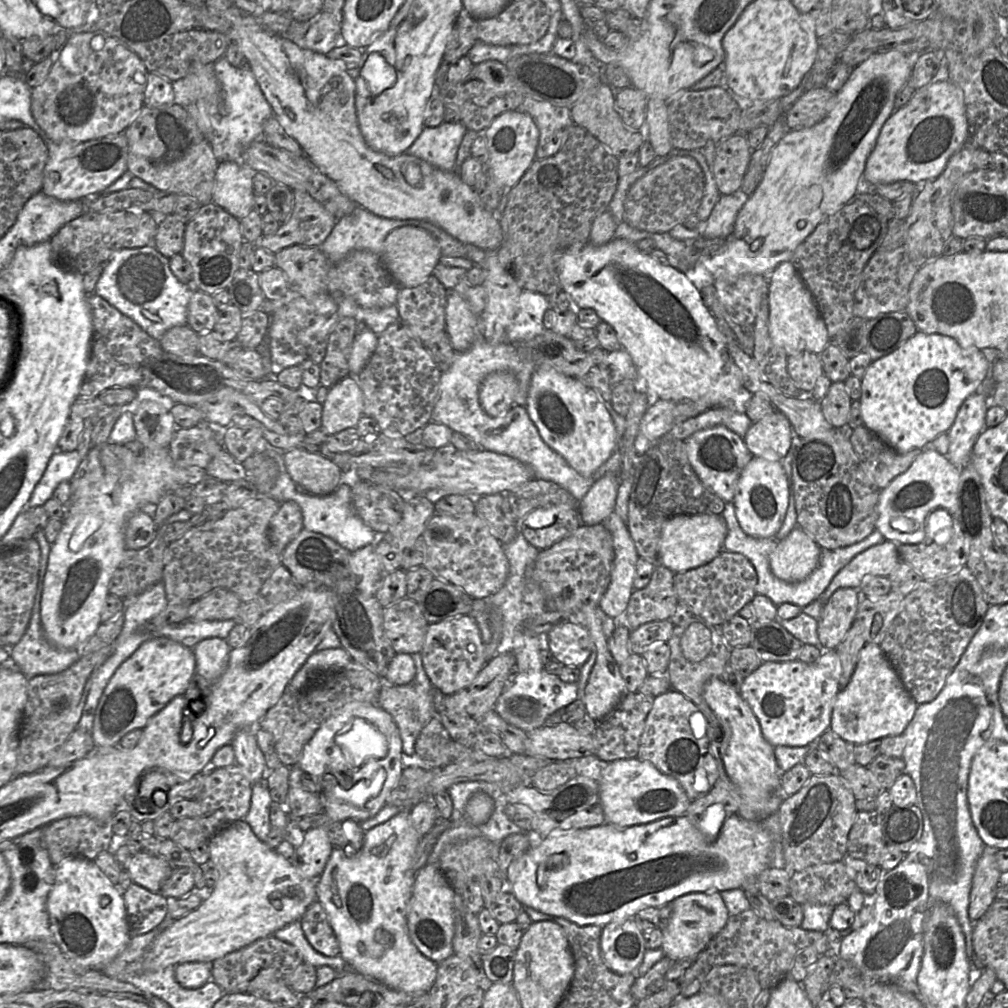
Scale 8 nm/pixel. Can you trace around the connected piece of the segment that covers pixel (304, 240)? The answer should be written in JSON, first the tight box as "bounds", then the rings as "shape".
{"bounds":[254,190,337,253],"shape":[[[292,190],[294,207],[288,220],[282,223],[276,233],[264,235],[254,242],[254,248],[261,247],[272,253],[292,246],[319,247],[331,233],[337,218],[306,191]]]}

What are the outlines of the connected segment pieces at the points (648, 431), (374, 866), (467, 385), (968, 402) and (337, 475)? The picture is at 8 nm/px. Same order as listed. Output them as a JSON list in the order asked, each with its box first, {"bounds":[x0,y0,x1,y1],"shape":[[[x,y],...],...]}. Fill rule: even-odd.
[{"bounds":[639,399,676,441],"shape":[[[658,399],[644,413],[639,432],[650,441],[657,441],[667,434],[675,425],[673,410],[676,404],[673,401]]]},{"bounds":[316,808,438,993],"shape":[[[402,808],[388,821],[363,834],[364,843],[353,855],[333,847],[323,873],[316,881],[317,900],[328,915],[340,946],[340,956],[347,966],[385,986],[406,993],[429,993],[438,964],[424,956],[412,942],[407,924],[408,904],[412,897],[416,873],[414,858],[421,837],[411,822],[411,808]]]},{"bounds":[431,327,626,501],"shape":[[[480,327],[477,339],[472,346],[465,352],[455,352],[452,366],[442,373],[431,419],[433,422],[448,426],[454,432],[471,437],[484,450],[519,460],[531,469],[535,479],[552,481],[569,491],[577,501],[580,501],[601,477],[621,472],[622,457],[619,439],[626,431],[626,421],[613,409],[611,401],[605,403],[617,431],[618,447],[591,476],[581,475],[559,453],[544,442],[524,407],[530,381],[536,368],[527,348],[520,348],[519,344],[509,342],[489,344],[484,339]],[[494,372],[509,372],[516,377],[518,383],[515,404],[500,417],[489,416],[481,407],[479,400],[481,383]]]},{"bounds":[947,391,990,468],"shape":[[[979,391],[967,397],[960,406],[955,421],[948,430],[949,450],[947,458],[962,468],[970,461],[973,446],[986,428],[985,417],[990,399]]]},{"bounds":[283,449,348,495],"shape":[[[292,449],[283,452],[283,460],[295,484],[313,495],[328,495],[348,478],[347,473],[321,453]]]}]

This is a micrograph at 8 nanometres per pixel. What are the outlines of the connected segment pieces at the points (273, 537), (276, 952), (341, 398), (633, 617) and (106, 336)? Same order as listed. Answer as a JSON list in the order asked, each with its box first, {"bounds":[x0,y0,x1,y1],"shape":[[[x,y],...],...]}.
[{"bounds":[269,501,303,553],"shape":[[[294,501],[284,502],[270,521],[269,538],[276,551],[282,553],[303,529],[300,506]]]},{"bounds":[212,935,302,994],"shape":[[[272,935],[213,961],[212,979],[224,993],[252,994],[273,982],[290,987],[290,976],[302,963],[301,954],[295,946]]]},{"bounds":[320,375,363,436],"shape":[[[349,375],[331,387],[322,404],[320,430],[327,436],[357,426],[363,414],[363,393],[356,377]]]},{"bounds":[625,564,679,631],"shape":[[[657,564],[648,585],[634,589],[625,611],[625,625],[630,631],[653,621],[670,620],[679,602],[674,590],[674,575]]]},{"bounds":[79,294,304,406],"shape":[[[89,294],[87,302],[92,317],[93,335],[79,398],[95,398],[110,388],[149,388],[170,398],[174,403],[197,406],[205,402],[215,402],[215,396],[222,390],[235,390],[260,406],[268,398],[289,402],[304,394],[302,387],[301,389],[287,388],[275,377],[262,380],[245,378],[230,366],[203,355],[169,354],[162,349],[160,341],[149,336],[133,320],[103,298]]]}]

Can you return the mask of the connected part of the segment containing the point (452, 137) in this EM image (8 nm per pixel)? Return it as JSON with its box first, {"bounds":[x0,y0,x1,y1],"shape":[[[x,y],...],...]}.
{"bounds":[405,121,467,171],"shape":[[[459,121],[424,127],[405,153],[425,160],[443,171],[454,171],[459,146],[467,128]]]}

